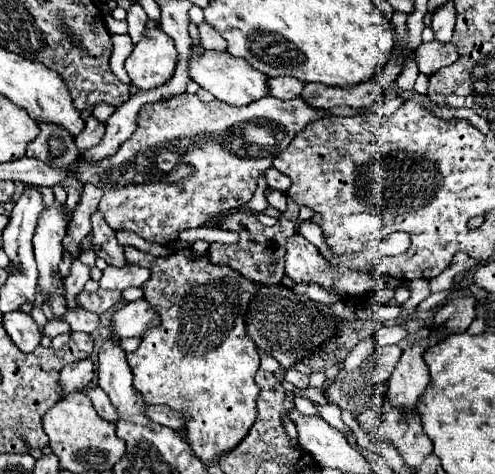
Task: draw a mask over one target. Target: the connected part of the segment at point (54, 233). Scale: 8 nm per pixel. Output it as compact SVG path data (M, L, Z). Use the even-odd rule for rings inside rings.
M52 206L44 208L38 216L38 224L34 230L34 256L40 272L40 288L50 294L52 310L60 318L66 314L66 302L62 300L62 280L56 278L58 264L62 262L62 238L66 236L66 208Z

